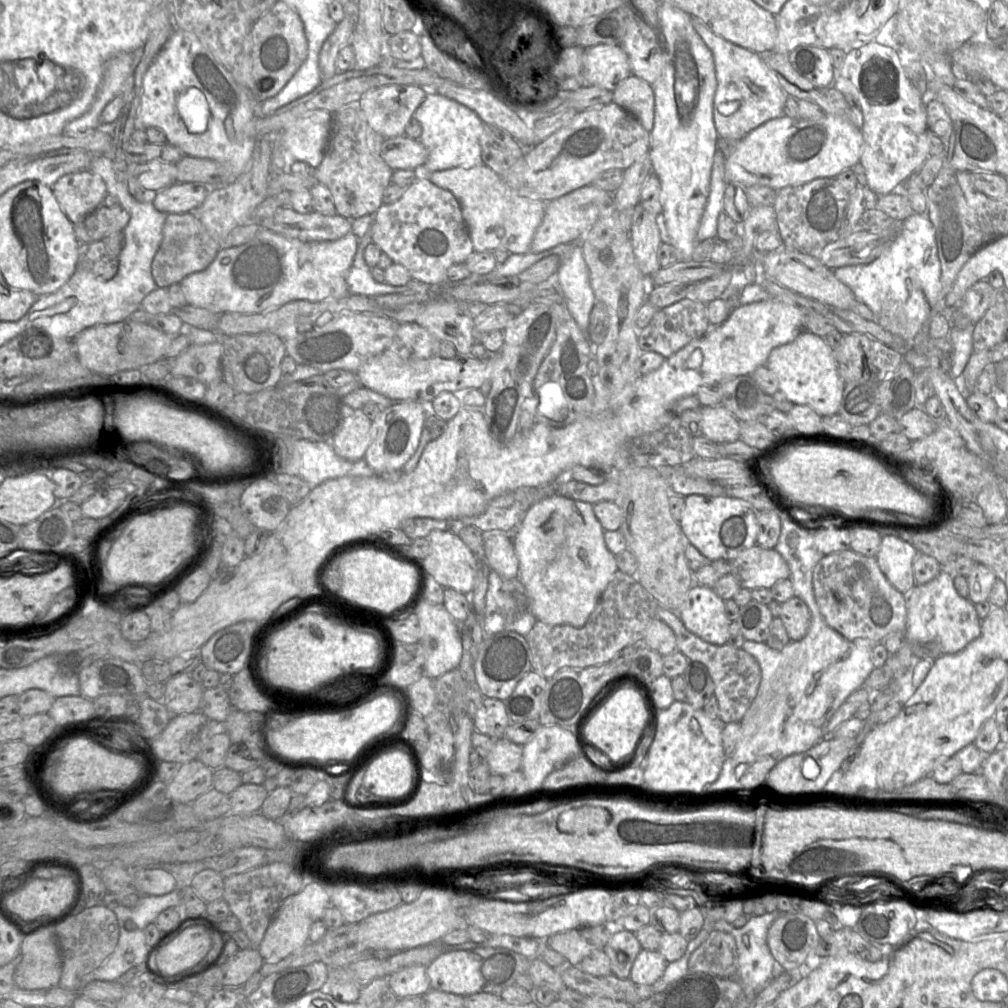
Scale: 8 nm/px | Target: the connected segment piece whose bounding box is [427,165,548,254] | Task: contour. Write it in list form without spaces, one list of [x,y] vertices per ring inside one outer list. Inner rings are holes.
[[[485,165],[470,169],[434,171],[427,178],[433,184],[450,191],[459,201],[474,251],[505,249],[510,254],[530,252],[534,234],[543,220],[548,201],[518,194],[501,176]]]

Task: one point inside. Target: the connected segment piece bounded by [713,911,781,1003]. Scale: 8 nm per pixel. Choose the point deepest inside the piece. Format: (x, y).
(756, 966)

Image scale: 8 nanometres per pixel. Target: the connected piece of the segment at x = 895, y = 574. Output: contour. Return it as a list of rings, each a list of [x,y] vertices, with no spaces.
[[[896,536],[881,538],[876,561],[887,580],[904,595],[908,595],[916,585],[913,561],[917,554],[912,545]]]

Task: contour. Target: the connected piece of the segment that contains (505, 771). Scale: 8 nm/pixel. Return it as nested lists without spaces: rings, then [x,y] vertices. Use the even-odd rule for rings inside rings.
[[[504,737],[496,739],[486,762],[491,774],[508,775],[521,769],[523,749]]]

